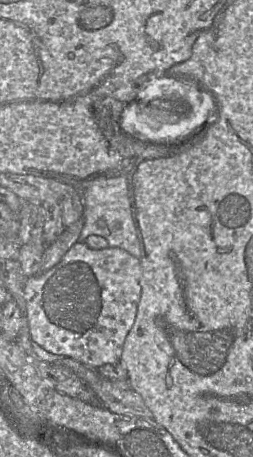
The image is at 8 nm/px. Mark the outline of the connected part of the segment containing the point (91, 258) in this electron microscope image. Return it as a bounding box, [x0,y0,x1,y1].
[24,241,141,369]

